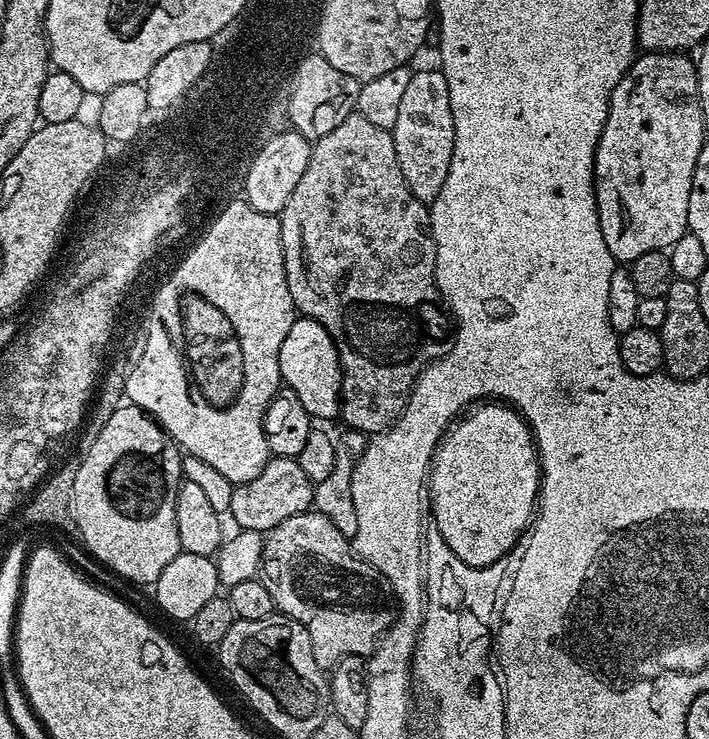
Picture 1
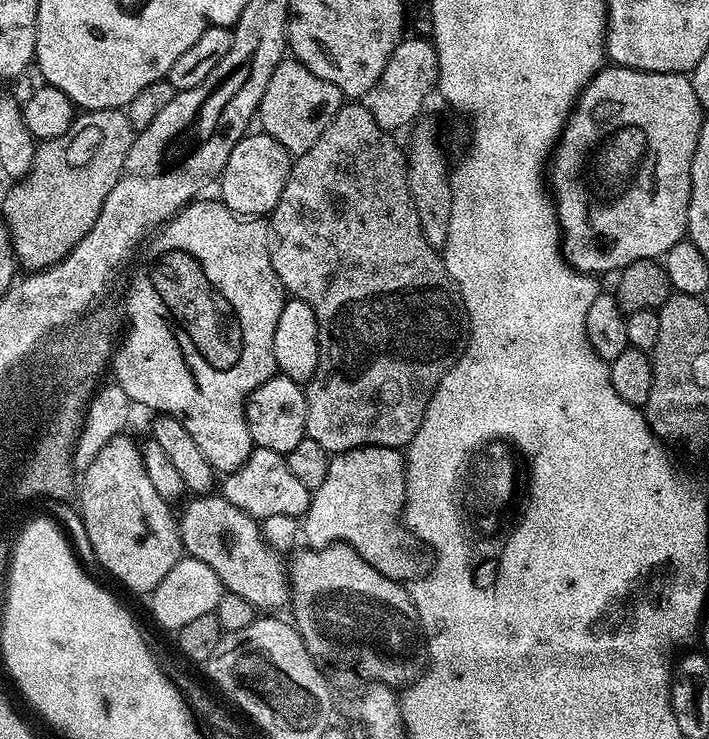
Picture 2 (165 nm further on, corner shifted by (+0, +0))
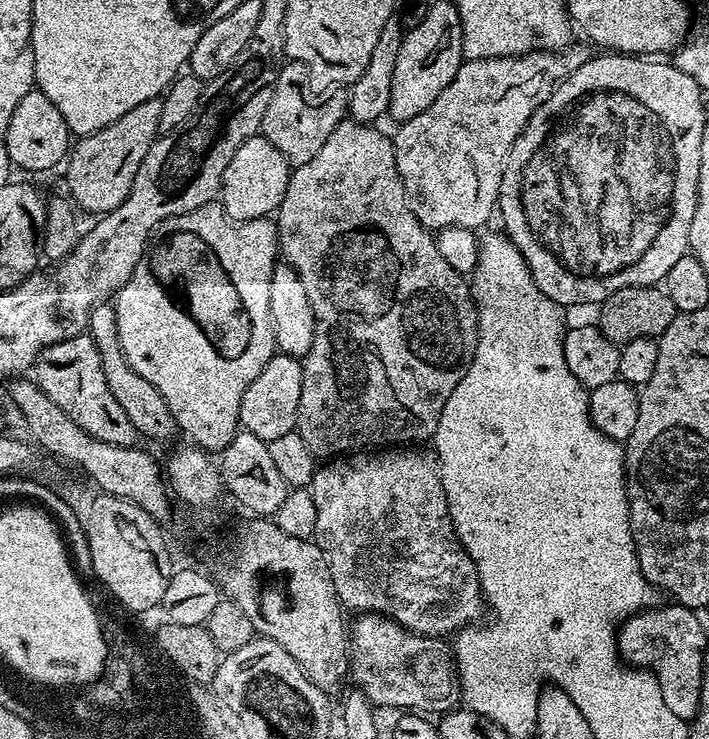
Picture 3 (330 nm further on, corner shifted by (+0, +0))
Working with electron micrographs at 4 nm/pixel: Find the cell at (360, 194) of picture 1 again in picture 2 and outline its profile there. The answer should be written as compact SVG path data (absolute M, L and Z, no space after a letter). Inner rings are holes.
M345 102L341 104L338 114L334 114L334 118L330 122L330 126L326 126L326 130L322 130L322 134L318 138L318 142L314 142L314 146L310 146L310 150L306 150L306 154L295 157L292 162L292 169L288 175L286 186L282 190L282 198L278 198L278 206L270 214L270 232L274 237L274 243L271 245L272 265L278 274L281 284L284 285L285 293L289 297L306 302L314 310L314 318L318 318L318 346L320 347L320 357L318 358L318 370L314 370L314 374L308 379L308 383L304 388L304 397L306 398L306 430L308 431L307 439L318 442L318 446L322 446L330 454L337 452L345 452L351 448L365 448L368 444L374 446L386 446L387 448L403 449L414 438L414 434L418 434L418 426L422 426L422 418L426 406L430 402L430 398L434 394L434 390L438 386L438 382L442 382L444 375L451 370L454 362L459 358L461 352L464 351L466 337L468 335L468 321L464 306L460 302L460 294L457 285L453 284L452 278L448 276L448 271L444 265L444 257L437 249L430 246L430 242L426 242L426 234L422 234L422 222L418 222L418 210L414 210L414 198L410 194L410 186L408 185L408 162L406 152L403 147L396 145L397 137L393 133L387 132L382 126L378 126L378 122L374 122L374 118L370 114L370 110L364 108L360 102Z

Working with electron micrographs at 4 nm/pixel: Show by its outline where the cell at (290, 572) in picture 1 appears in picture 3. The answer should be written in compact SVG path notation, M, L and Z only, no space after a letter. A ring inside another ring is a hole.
M360 614L355 617L356 625L350 628L350 659L348 672L350 680L355 687L377 709L400 708L396 710L415 710L420 714L432 714L428 712L440 712L447 714L461 703L460 681L456 674L454 652L448 648L443 639L435 636L420 636L416 632L410 632L398 622L394 622L388 616L375 614Z

